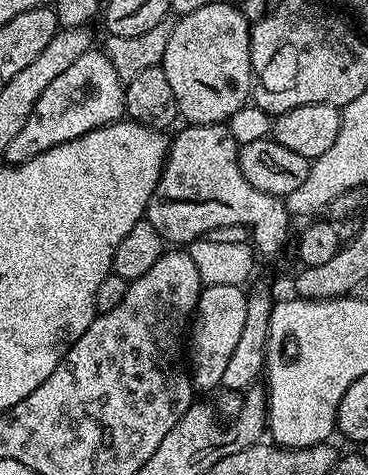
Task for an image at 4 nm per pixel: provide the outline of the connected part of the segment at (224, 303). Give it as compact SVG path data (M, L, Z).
M219 284L202 289L187 334L187 369L194 391L213 390L221 386L223 371L239 344L239 335L246 320L247 294L242 287Z

